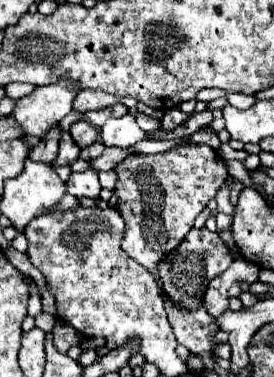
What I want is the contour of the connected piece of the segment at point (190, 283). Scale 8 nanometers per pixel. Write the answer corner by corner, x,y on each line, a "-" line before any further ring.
192,228
176,250
158,264
160,288
180,308
200,308
208,284
232,264
232,252
216,232
208,228

